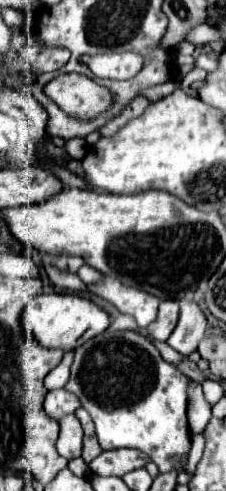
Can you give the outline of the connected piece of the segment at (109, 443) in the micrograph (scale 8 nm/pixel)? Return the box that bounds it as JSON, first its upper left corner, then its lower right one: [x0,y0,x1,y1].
[65,330,191,472]

